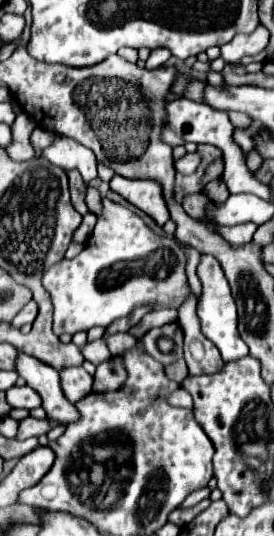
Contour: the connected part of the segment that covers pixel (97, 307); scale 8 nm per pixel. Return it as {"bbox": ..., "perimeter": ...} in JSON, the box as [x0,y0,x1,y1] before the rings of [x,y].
{"bbox":[43,197,191,335],"perimeter":[[[105,197],[103,213],[97,219],[93,235],[85,243],[85,249],[73,259],[59,261],[43,275],[43,287],[49,291],[55,307],[53,331],[57,335],[61,333],[73,335],[77,331],[89,331],[91,327],[109,327],[115,319],[127,317],[133,309],[147,305],[153,307],[155,311],[179,309],[183,299],[187,299],[187,295],[191,293],[185,275],[185,265],[187,265],[187,253],[175,237],[155,235],[137,213]]]}

